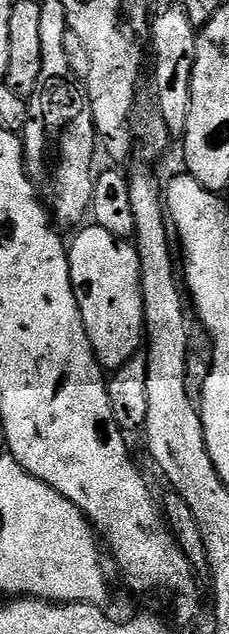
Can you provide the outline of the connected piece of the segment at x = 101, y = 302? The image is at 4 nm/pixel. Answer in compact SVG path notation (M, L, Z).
M95 223L83 229L67 246L70 279L96 360L105 370L115 371L141 352L145 340L140 260L131 240L118 239Z

